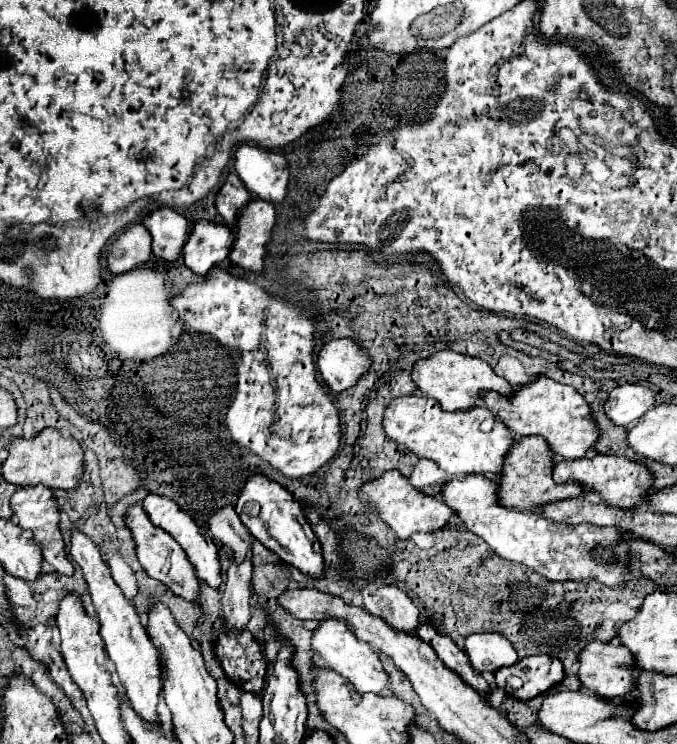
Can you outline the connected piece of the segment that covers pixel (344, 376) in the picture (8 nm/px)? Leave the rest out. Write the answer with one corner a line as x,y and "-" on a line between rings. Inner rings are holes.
350,338
328,340
322,346
318,368
330,390
340,394
346,388
352,388
352,384
358,384
360,376
370,370
370,356
358,342

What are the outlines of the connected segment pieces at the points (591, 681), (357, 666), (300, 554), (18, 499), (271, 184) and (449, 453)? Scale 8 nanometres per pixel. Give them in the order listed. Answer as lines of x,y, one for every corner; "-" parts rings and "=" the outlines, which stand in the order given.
600,640
590,642
578,656
580,670
578,678
586,690
594,690
606,698
616,698
616,696
626,696
628,692
634,690
634,678
636,678
636,660
630,654
630,650
622,644
604,644
=
324,620
322,626
318,630
314,630
312,646
314,646
314,652
318,652
322,656
324,664
328,668
332,668
334,672
342,674
344,678
348,678
358,692
382,694
388,690
388,674
382,668
378,652
368,642
360,642
358,638
354,638
354,632
346,626
346,622
=
252,474
238,494
236,512
242,524
250,530
250,534
258,542
262,542
268,550
278,554
286,564
302,570
312,578
322,576
324,560
322,560
320,542
316,540
310,524
304,518
302,506
288,494
284,486
280,486
278,482
270,480
264,474
=
24,486
24,488
18,488
16,494
12,496
12,510
14,510
14,516
18,518
20,528
32,530
34,532
34,540
38,544
42,544
44,560
48,564
52,564
58,574
72,576
74,574
74,566
70,564
70,560
66,558
66,552
64,552
64,540
62,540
60,526
58,526
60,524
60,508
58,508
58,504
54,500
52,490
48,486
=
242,144
234,154
234,168
252,196
270,202
284,200
288,186
288,164
282,154
260,146
=
418,394
390,402
384,412
384,432
388,438
404,444
408,450
418,452
418,458
434,460
452,478
466,474
484,474
488,478
496,478
494,474
502,472
504,458
516,440
508,426
484,406
464,412
446,412
434,398

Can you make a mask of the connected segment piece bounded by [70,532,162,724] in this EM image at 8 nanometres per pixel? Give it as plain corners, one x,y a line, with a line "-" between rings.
72,532
70,554
72,554
74,562
78,562
78,566
84,572
84,578
86,578
88,590
90,590
90,598
92,598
96,614
98,614
100,636
106,644
108,658
114,662
116,672
118,672
122,684
126,686
132,708
136,710
136,714
144,722
160,724
160,716
158,716
156,706
158,706
158,698
160,698
160,692
162,692
162,662
160,662
160,654
158,654
156,646
148,638
134,606
124,598
122,590
114,582
108,564
100,556
98,546
86,534

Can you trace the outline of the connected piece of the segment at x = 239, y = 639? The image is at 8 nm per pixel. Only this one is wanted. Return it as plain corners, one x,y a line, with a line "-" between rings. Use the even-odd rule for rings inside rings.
222,632
216,644
216,656
226,676
244,692
262,694
266,678
266,660
260,642
248,632

